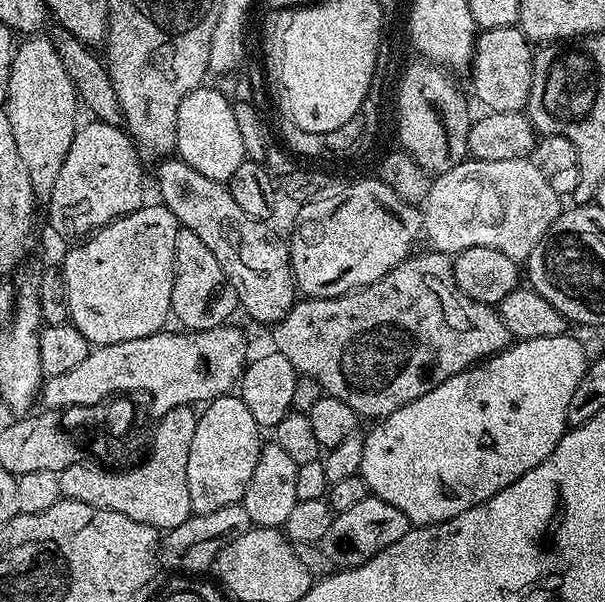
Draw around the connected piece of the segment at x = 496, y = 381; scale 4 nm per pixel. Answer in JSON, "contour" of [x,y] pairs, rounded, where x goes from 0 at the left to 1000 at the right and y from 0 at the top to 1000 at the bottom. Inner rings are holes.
{"contour":[[[934,556],[931,560],[904,560],[902,563],[855,565],[851,570],[841,571],[840,578],[830,585],[817,588],[815,593],[724,636],[724,643],[717,643],[717,650],[704,650],[704,656],[698,656],[698,663],[684,663],[684,669],[671,669],[671,676],[658,676],[658,683],[651,683],[643,693],[623,698],[617,704],[621,708],[602,726],[598,776],[593,791],[600,792],[602,801],[608,804],[608,817],[613,824],[645,836],[645,842],[658,842],[658,849],[664,849],[664,855],[671,855],[671,862],[683,874],[722,872],[737,862],[750,862],[750,855],[757,855],[764,849],[777,849],[777,842],[790,842],[790,836],[803,836],[803,829],[823,822],[823,816],[830,816],[836,809],[843,809],[843,802],[863,796],[863,789],[869,789],[869,782],[889,776],[889,769],[896,769],[896,762],[902,762],[909,756],[909,749],[916,749],[916,743],[922,743],[929,723],[940,711],[942,663],[949,658],[949,648],[955,645],[955,635],[962,631],[962,623],[969,623],[972,603],[974,596],[964,583],[964,565],[957,558],[952,561]]]}

